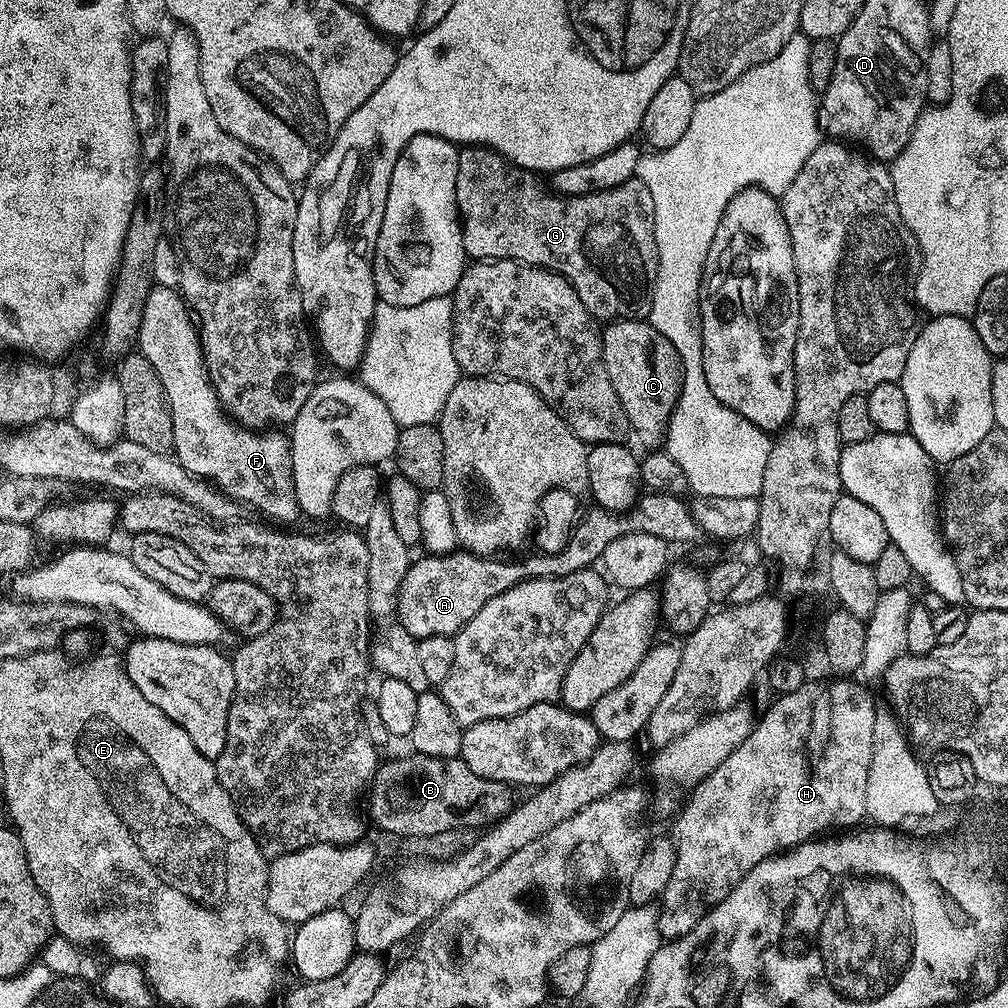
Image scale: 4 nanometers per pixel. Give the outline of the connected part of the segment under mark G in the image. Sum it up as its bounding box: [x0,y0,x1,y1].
[456,146,658,322]

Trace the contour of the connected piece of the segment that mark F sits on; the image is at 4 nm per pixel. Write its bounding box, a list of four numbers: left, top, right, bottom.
[138,286,301,520]

